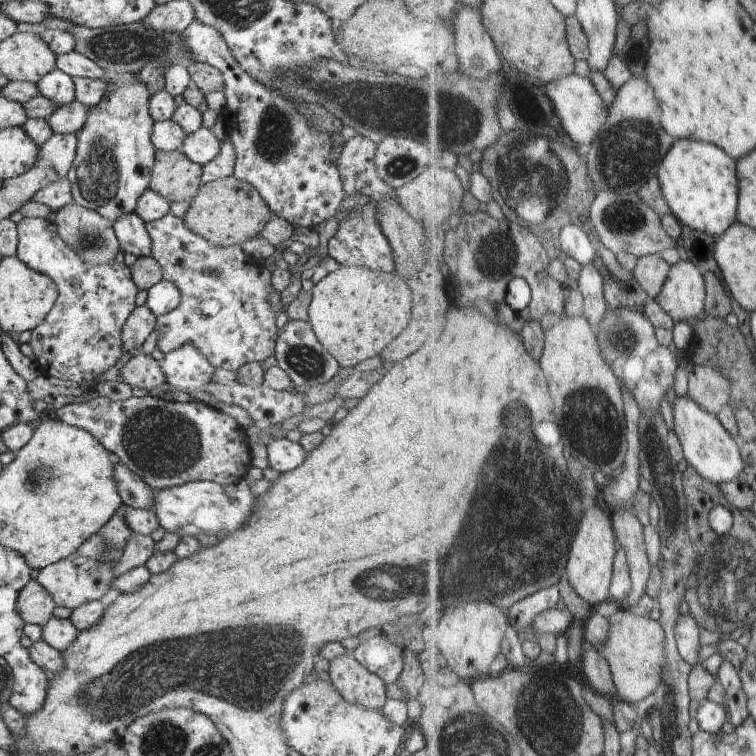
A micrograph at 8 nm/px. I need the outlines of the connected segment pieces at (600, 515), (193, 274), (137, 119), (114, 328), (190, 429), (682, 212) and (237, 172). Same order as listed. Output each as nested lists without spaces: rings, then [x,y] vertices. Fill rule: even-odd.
[[[590,505],[590,510],[580,528],[569,564],[569,580],[576,591],[596,607],[606,600],[614,600],[611,588],[615,577],[617,556],[622,546],[613,517],[608,516],[602,508]]]
[[[166,216],[145,223],[150,235],[152,258],[161,266],[162,277],[173,282],[181,292],[181,304],[168,314],[157,317],[157,346],[162,352],[180,348],[186,344],[195,346],[213,367],[237,371],[247,362],[263,362],[275,354],[275,340],[279,334],[276,327],[277,314],[272,308],[270,272],[252,262],[252,258],[240,245],[221,247],[213,245],[200,235],[186,228],[180,217]]]
[[[131,74],[128,78],[106,80],[105,97],[97,105],[89,107],[84,126],[76,133],[77,151],[74,164],[68,171],[73,200],[80,206],[94,208],[104,218],[117,221],[123,214],[135,210],[138,199],[149,188],[151,172],[156,158],[151,134],[155,120],[149,111],[151,92],[148,85]]]
[[[23,217],[17,224],[18,242],[17,257],[36,272],[52,277],[57,289],[58,298],[42,323],[32,329],[29,343],[34,351],[34,360],[40,373],[49,377],[72,380],[78,384],[91,382],[102,376],[120,360],[123,354],[121,330],[126,319],[136,307],[136,294],[139,288],[131,279],[129,267],[116,260],[102,265],[84,262],[76,250],[70,248],[61,238],[53,220]]]
[[[142,393],[124,401],[112,401],[96,394],[90,401],[73,401],[51,414],[93,434],[154,491],[188,481],[231,485],[245,478],[251,467],[247,430],[229,414],[195,399],[166,401]]]
[[[692,138],[677,139],[660,169],[665,197],[674,213],[686,225],[721,237],[738,222],[741,184],[738,160],[718,144],[706,144]]]
[[[194,20],[181,32],[181,35],[194,62],[211,64],[214,68],[220,69],[225,78],[223,92],[226,110],[235,117],[234,129],[230,135],[230,141],[235,146],[236,153],[233,175],[238,180],[254,186],[272,209],[274,216],[285,218],[294,227],[315,227],[320,222],[328,220],[330,216],[335,216],[340,210],[340,202],[348,195],[342,186],[337,164],[330,164],[328,160],[332,151],[330,136],[318,131],[307,121],[307,118],[298,114],[292,102],[254,80],[234,60],[230,48],[216,27]]]

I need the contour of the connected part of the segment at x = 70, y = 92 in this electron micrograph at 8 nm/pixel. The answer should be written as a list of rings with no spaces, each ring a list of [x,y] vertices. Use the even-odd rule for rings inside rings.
[[[56,68],[38,82],[39,94],[55,102],[57,106],[69,105],[75,101],[73,78]]]

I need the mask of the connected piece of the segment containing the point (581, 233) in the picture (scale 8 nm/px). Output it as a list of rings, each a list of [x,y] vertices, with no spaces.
[[[570,225],[561,236],[563,250],[569,257],[577,258],[584,266],[591,265],[598,258],[599,242],[579,226]]]

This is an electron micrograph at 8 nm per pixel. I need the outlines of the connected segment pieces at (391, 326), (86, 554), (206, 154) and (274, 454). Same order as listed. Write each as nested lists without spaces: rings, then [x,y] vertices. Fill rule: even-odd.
[[[361,266],[340,267],[313,286],[308,322],[320,344],[338,361],[339,366],[354,368],[358,362],[380,355],[408,326],[413,309],[412,292],[408,286],[408,278],[401,276],[398,271],[383,273]]]
[[[94,533],[86,539],[69,557],[40,569],[37,581],[53,596],[56,606],[75,609],[77,606],[98,600],[113,586],[113,580],[118,578],[121,558],[119,555],[109,555],[105,538]]]
[[[200,127],[196,132],[186,135],[181,151],[192,162],[203,167],[210,162],[220,152],[221,142],[209,128]]]
[[[286,437],[272,439],[267,444],[267,456],[269,466],[276,472],[294,470],[300,466],[305,459],[307,452],[302,448],[299,441],[290,441]]]

